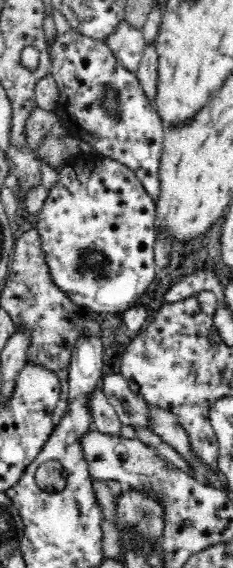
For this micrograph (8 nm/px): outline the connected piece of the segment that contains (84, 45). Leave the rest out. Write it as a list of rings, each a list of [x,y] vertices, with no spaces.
[[[72,28],[57,33],[48,42],[47,50],[49,73],[59,90],[58,106],[52,111],[68,129],[68,134],[90,144],[94,153],[108,155],[132,169],[156,205],[166,126],[142,89],[136,72],[120,64],[106,40],[90,38]]]

